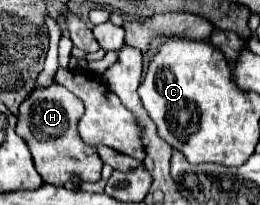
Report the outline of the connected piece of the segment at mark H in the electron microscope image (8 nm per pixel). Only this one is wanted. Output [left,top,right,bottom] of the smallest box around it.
[17,84,103,186]

